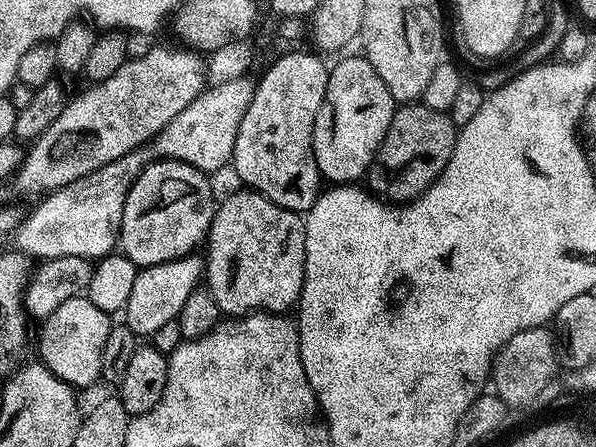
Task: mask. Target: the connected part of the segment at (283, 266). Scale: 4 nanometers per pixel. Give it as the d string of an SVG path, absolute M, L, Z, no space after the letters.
M242 191L218 201L205 241L205 287L217 302L220 313L231 318L242 318L252 312L286 313L286 308L294 309L298 305L305 278L304 217L277 206L277 202L259 192Z

